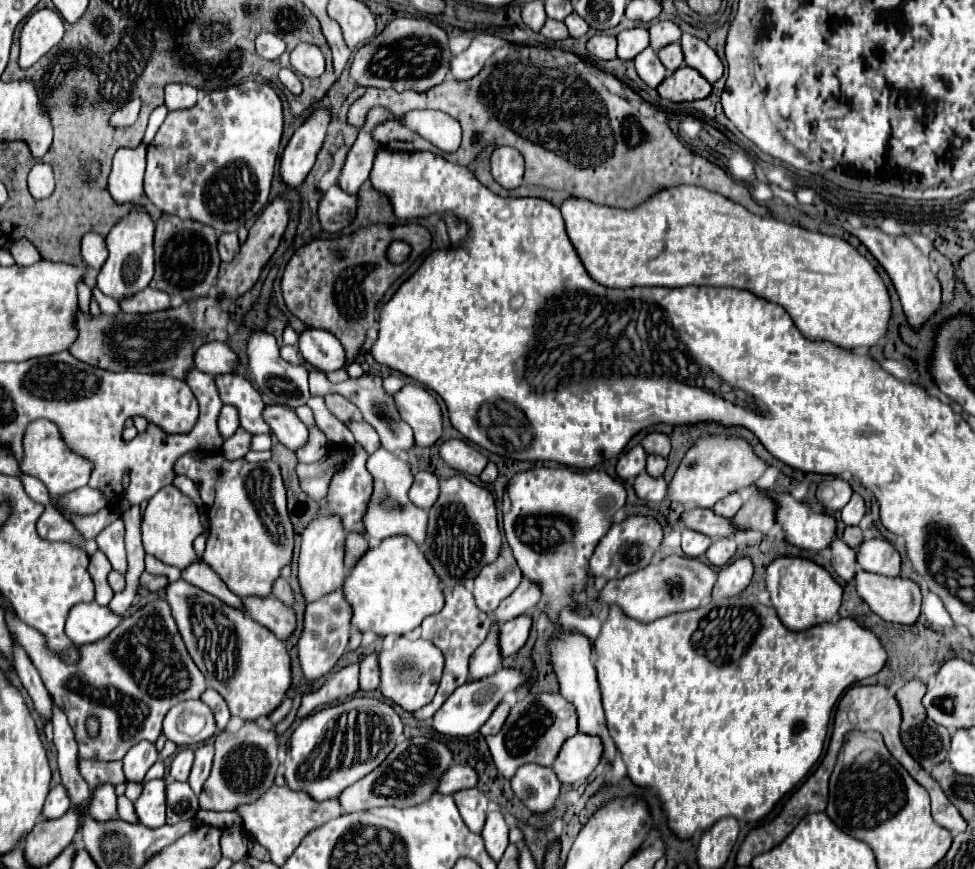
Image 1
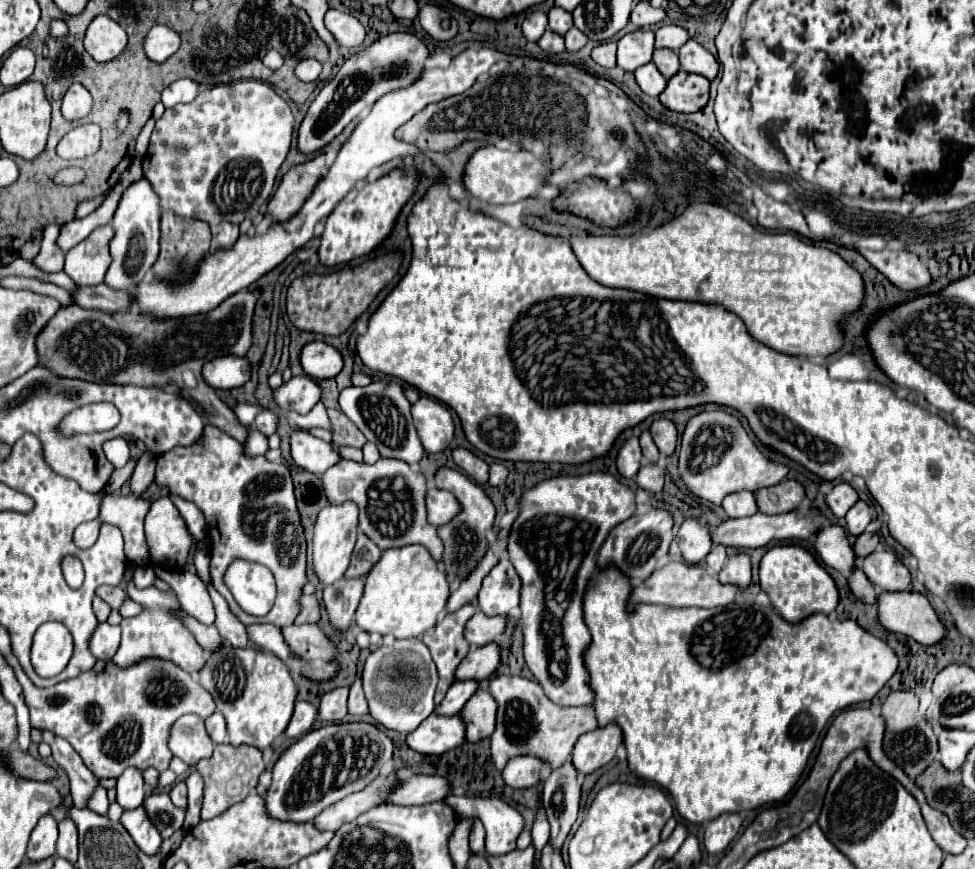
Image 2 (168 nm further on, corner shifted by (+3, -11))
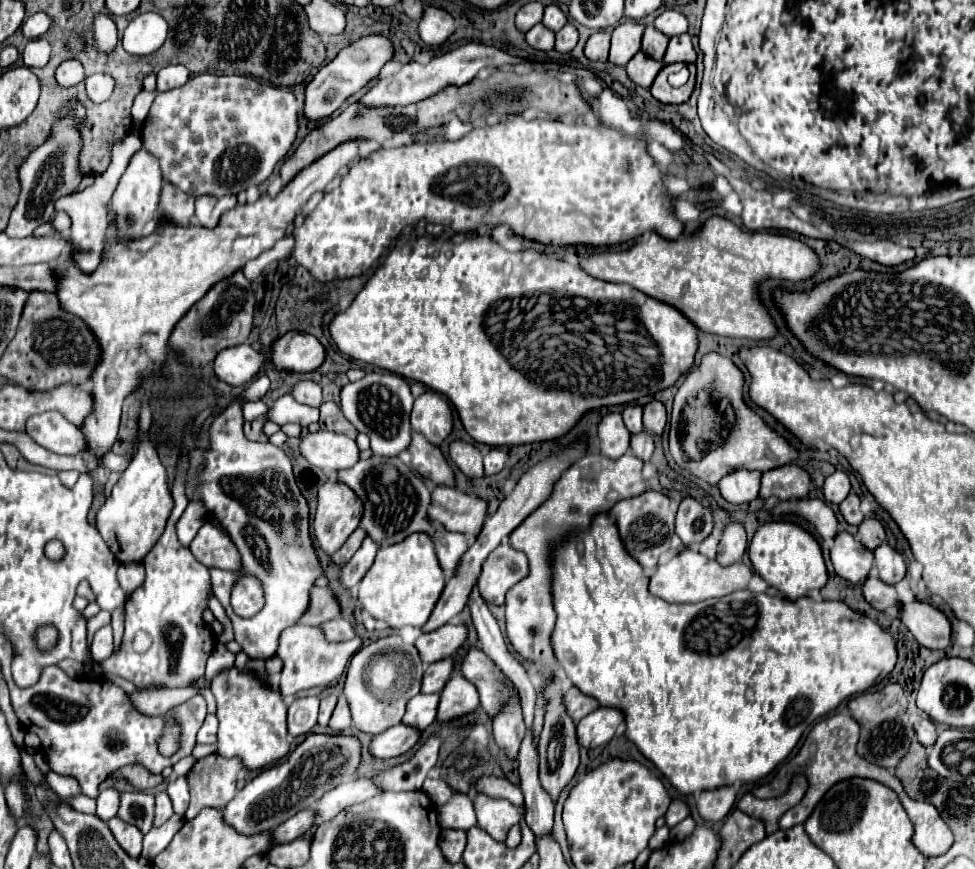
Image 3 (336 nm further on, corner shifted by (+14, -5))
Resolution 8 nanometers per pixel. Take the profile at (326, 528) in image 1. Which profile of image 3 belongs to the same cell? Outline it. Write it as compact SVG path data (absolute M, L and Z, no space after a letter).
M330 480L320 486L314 516L314 538L318 548L334 554L358 528L360 520L362 500L358 500L350 486L338 484L338 480Z

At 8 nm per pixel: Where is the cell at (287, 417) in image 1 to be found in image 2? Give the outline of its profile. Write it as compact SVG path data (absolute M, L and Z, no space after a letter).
M293 430L291 458L297 466L313 474L321 474L339 462L339 454L331 448L331 444L311 436L307 430Z

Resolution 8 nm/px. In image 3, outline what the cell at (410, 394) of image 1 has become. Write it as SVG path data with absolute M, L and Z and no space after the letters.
M434 390L416 398L412 408L412 428L422 432L432 444L440 444L452 432L452 410L446 398Z

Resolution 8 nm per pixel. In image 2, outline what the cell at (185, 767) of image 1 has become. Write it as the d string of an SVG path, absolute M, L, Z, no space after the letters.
M181 780L181 782L175 782L175 784L173 784L173 788L171 788L169 796L171 796L171 800L173 800L173 804L175 804L175 806L181 806L181 808L185 808L185 806L187 806L185 790L187 790L187 786L185 786L185 782L183 782L183 780Z

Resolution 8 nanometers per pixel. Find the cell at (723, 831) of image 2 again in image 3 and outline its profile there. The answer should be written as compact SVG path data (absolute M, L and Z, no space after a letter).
M714 788L714 790L706 790L698 796L698 812L704 820L708 822L720 822L722 818L726 818L726 814L732 810L736 800L736 788Z

